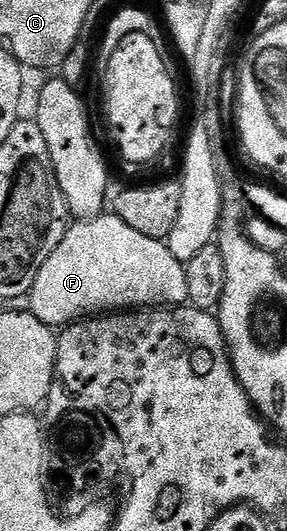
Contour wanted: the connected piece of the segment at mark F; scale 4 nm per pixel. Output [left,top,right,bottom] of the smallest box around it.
[30,214,188,330]

